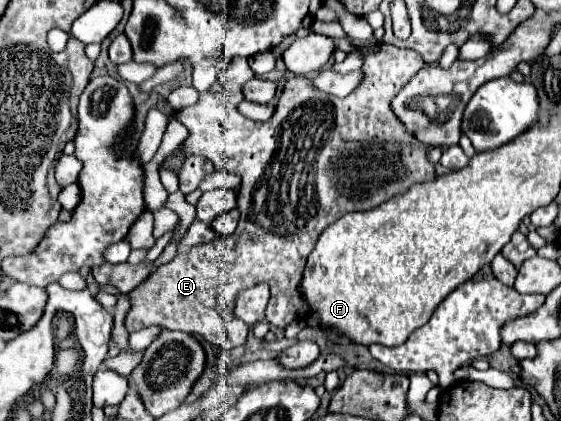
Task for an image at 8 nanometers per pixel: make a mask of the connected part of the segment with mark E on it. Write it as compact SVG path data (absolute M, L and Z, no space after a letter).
M381 44L377 54L369 54L369 78L347 98L325 94L317 90L309 78L295 76L285 82L279 104L275 106L275 114L267 122L255 122L237 112L237 104L243 100L243 82L249 80L249 64L245 58L233 58L227 70L219 76L223 86L221 92L203 92L197 104L179 110L177 120L189 130L189 136L181 144L181 150L169 154L163 164L179 174L187 156L203 156L211 160L217 170L241 176L241 188L237 194L237 208L241 212L239 226L231 238L217 236L209 244L189 248L187 256L175 256L171 262L159 266L133 292L129 292L127 298L131 308L123 322L127 332L137 332L149 326L177 328L189 334L199 334L207 342L231 350L245 344L249 332L249 326L245 326L241 320L235 320L233 316L235 296L257 282L271 286L267 322L285 328L291 322L307 320L309 310L297 292L297 284L319 234L343 214L377 208L389 198L407 192L411 186L431 182L435 178L435 166L427 158L429 146L421 146L421 142L417 142L417 138L413 138L413 134L409 134L409 130L397 122L397 116L389 106L405 82L409 82L409 78L413 78L413 74L417 74L423 64L425 62L421 54L415 50L401 50L389 44Z

